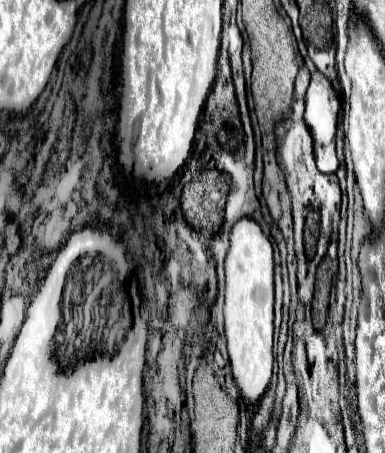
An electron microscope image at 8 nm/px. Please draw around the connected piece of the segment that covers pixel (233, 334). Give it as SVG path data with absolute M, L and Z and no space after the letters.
M242 218L234 224L230 234L230 250L226 254L226 300L224 300L224 334L232 366L232 378L244 400L258 402L270 386L272 378L272 334L274 334L274 258L272 244L262 228Z

